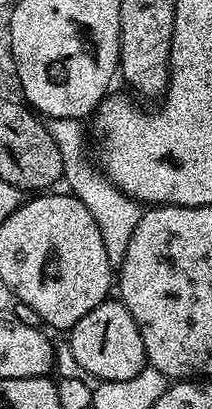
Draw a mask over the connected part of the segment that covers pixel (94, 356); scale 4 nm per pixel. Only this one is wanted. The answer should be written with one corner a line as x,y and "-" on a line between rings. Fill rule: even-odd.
109,298
94,306
94,310
86,314
86,318
82,318
72,327
70,336
72,356
81,368
77,369
89,377
97,376
97,381
122,382
126,378
134,378
134,374
146,367
142,334
134,318
130,318
130,310
126,310
126,306
119,299

